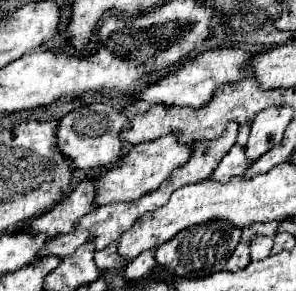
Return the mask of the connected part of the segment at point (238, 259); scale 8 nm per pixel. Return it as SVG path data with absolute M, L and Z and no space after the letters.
M239 243L237 249L233 251L233 255L231 255L229 261L227 261L227 269L229 269L229 271L241 271L241 269L247 267L249 261L251 261L251 259L249 259L249 245Z

